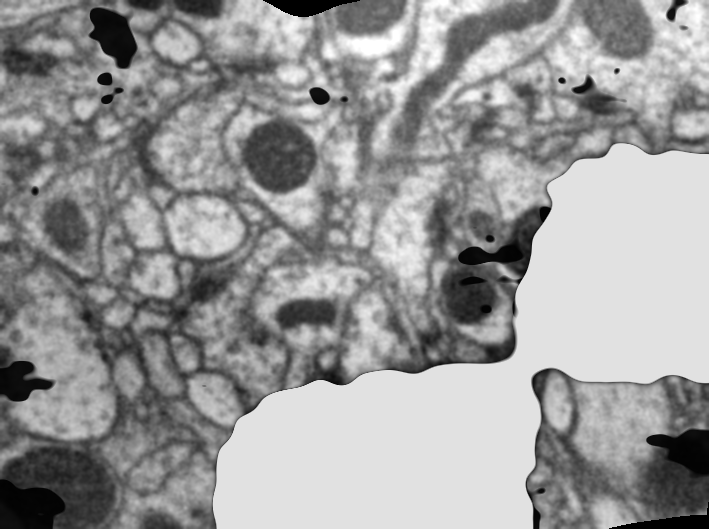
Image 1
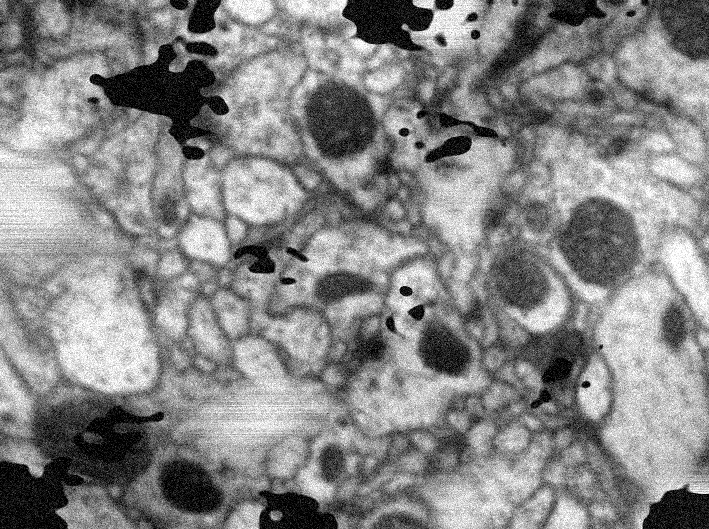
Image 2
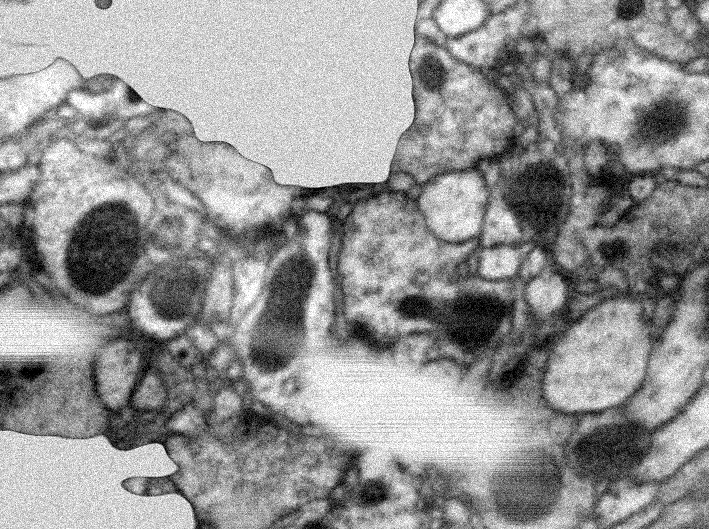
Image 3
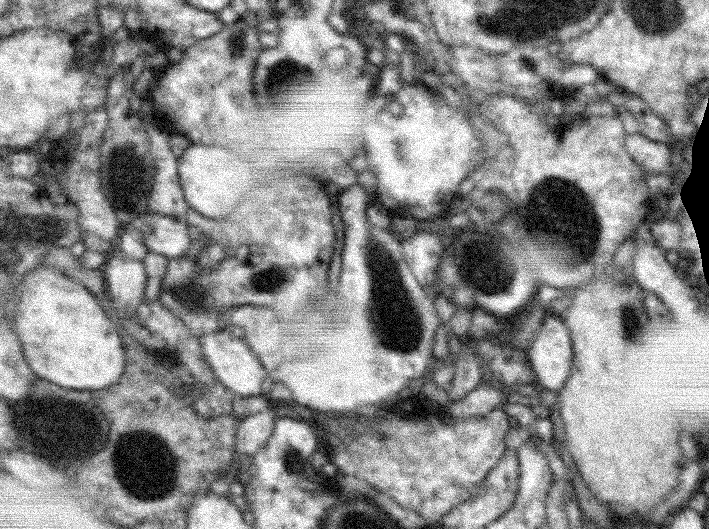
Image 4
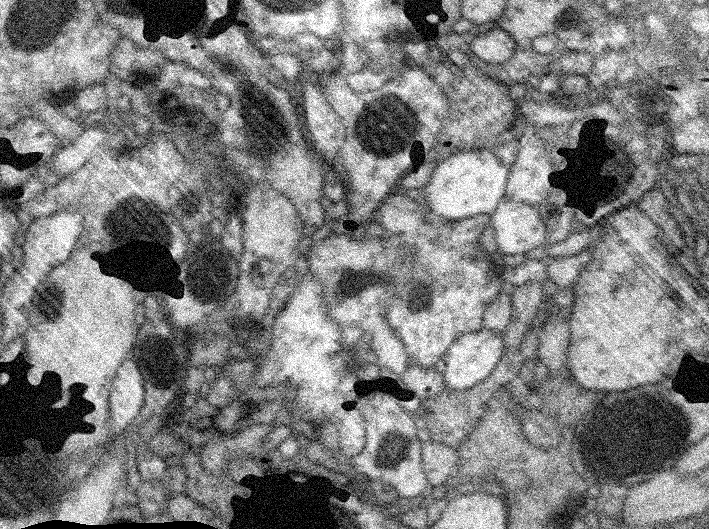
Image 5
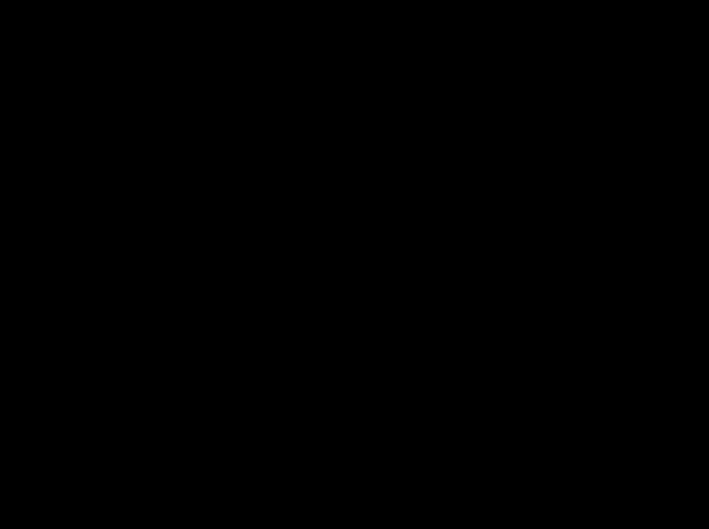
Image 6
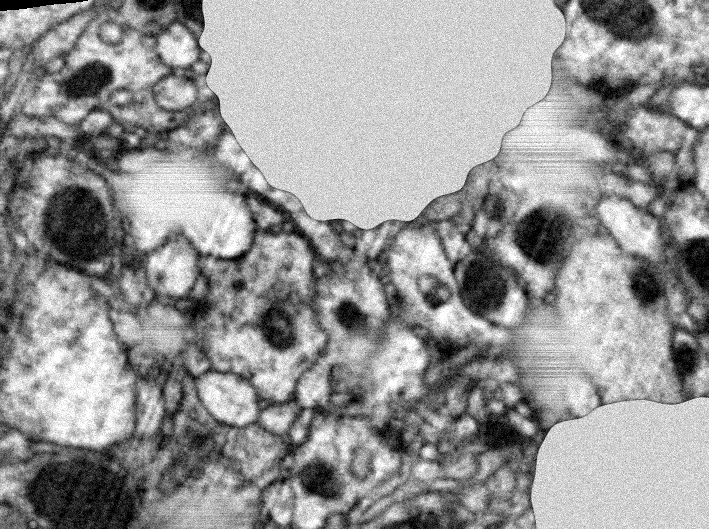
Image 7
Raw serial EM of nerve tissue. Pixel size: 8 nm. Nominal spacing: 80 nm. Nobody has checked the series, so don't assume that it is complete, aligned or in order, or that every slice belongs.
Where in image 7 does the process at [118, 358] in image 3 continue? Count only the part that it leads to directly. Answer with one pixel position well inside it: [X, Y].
[581, 400]

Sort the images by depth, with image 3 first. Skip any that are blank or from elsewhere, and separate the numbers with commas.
3, 4, 2, 1, 5, 7

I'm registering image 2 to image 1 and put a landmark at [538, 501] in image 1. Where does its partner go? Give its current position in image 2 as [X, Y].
[570, 491]

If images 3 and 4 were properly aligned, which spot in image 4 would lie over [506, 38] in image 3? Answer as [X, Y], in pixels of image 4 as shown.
[161, 14]

